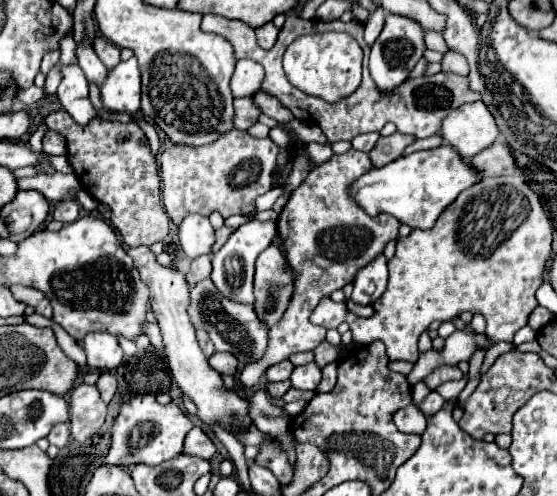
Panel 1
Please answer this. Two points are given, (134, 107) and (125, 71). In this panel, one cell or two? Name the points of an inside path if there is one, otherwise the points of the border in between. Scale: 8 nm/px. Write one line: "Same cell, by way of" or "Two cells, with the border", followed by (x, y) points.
Same cell, by way of (123, 84)

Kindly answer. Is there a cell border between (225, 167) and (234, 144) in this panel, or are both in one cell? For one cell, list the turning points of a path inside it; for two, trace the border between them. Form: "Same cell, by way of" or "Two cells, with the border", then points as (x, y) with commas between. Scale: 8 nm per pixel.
Same cell, by way of (235, 156)

